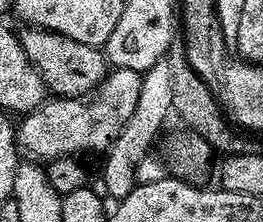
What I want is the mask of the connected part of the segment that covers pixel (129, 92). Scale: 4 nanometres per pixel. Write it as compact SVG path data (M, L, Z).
M114 68L92 94L93 101L80 97L59 97L46 99L38 109L24 114L16 126L17 143L26 158L37 163L48 163L56 157L85 155L88 149L104 151L110 141L123 131L127 119L135 115L139 103L142 74L130 69Z

